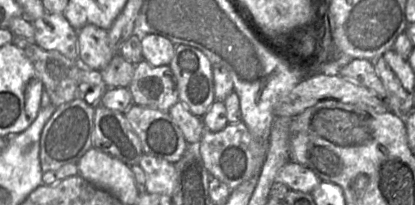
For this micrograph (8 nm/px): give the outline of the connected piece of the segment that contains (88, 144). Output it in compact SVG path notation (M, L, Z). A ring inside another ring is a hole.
M79 98L56 108L44 125L40 136L39 159L43 173L57 170L66 164L77 163L83 154L92 147L94 111L95 107Z

